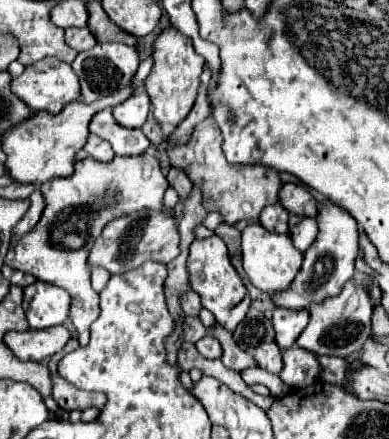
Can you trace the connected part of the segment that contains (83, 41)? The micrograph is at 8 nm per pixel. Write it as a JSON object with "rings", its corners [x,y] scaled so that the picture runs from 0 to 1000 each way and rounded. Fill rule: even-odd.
{"rings":[[[175,62],[170,66],[170,98],[195,116],[221,116],[221,112],[237,112],[247,103],[247,89],[226,62],[216,62],[216,66],[195,66],[195,62],[180,66]]]}

